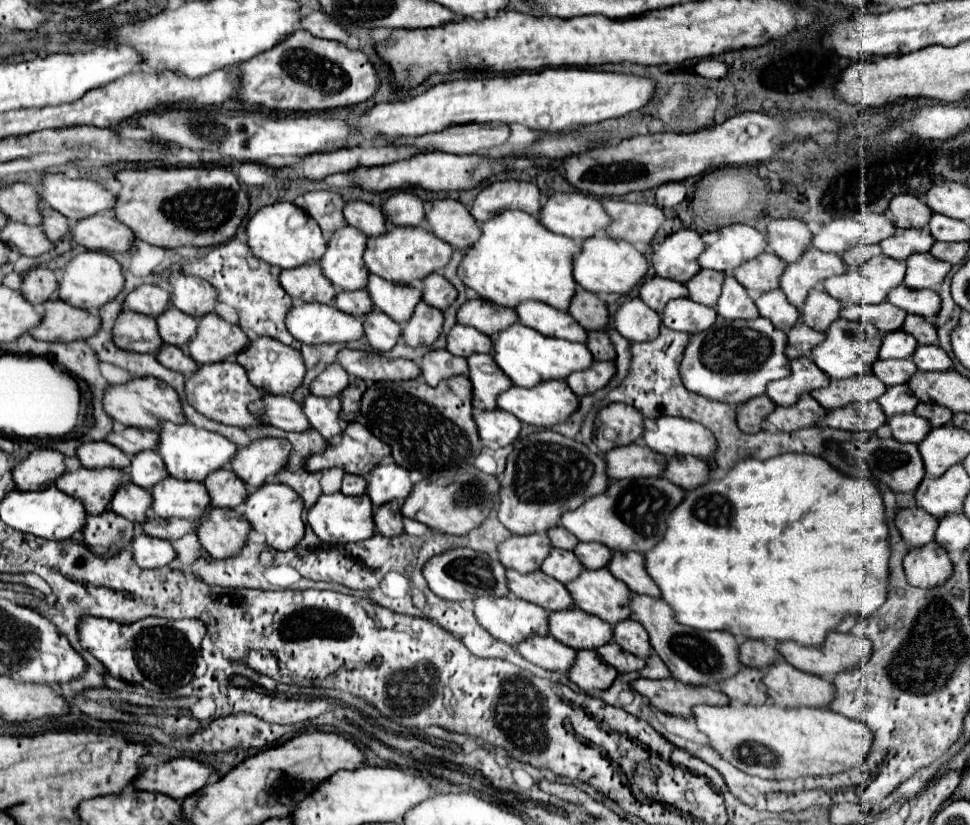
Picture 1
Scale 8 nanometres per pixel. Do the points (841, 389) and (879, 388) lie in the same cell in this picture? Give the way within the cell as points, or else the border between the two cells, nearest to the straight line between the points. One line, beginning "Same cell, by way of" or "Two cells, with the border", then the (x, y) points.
Same cell, by way of (841, 391), (848, 392), (858, 394)

